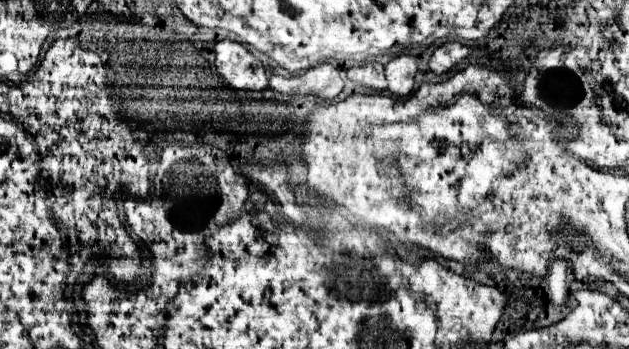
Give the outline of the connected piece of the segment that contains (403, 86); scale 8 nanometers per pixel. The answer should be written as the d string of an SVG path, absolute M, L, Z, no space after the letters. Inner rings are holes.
M400 55L386 65L386 79L388 91L392 95L408 95L414 87L414 77L418 71L418 57L414 55Z

